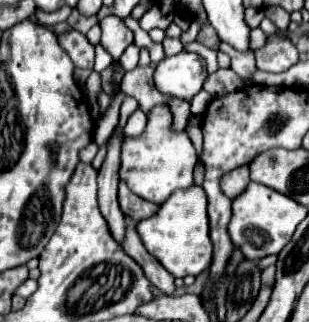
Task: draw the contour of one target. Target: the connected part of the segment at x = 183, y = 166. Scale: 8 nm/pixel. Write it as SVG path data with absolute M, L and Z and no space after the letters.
M154 107L148 113L148 123L142 135L138 137L124 137L122 149L120 149L120 179L126 181L128 189L148 199L156 205L162 205L168 195L176 189L186 189L194 185L192 171L198 161L196 149L188 137L186 131L174 131L172 129L172 113L168 107Z

